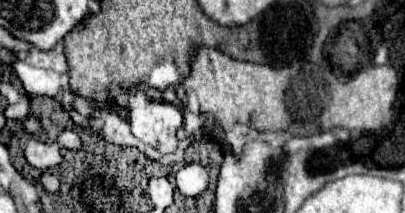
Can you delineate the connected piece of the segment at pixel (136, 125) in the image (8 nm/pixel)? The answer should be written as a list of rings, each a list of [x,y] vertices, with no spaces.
[[[133,87],[127,101],[133,135],[161,153],[173,153],[177,149],[175,131],[183,123],[183,113],[171,103],[149,99],[141,87]]]

